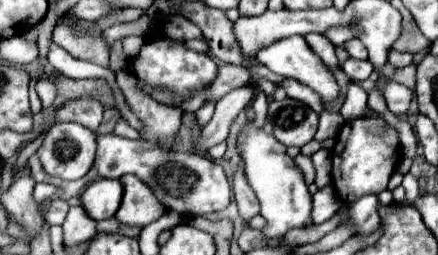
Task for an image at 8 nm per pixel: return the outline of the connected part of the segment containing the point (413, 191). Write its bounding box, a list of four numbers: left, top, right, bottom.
[394,174,418,206]

